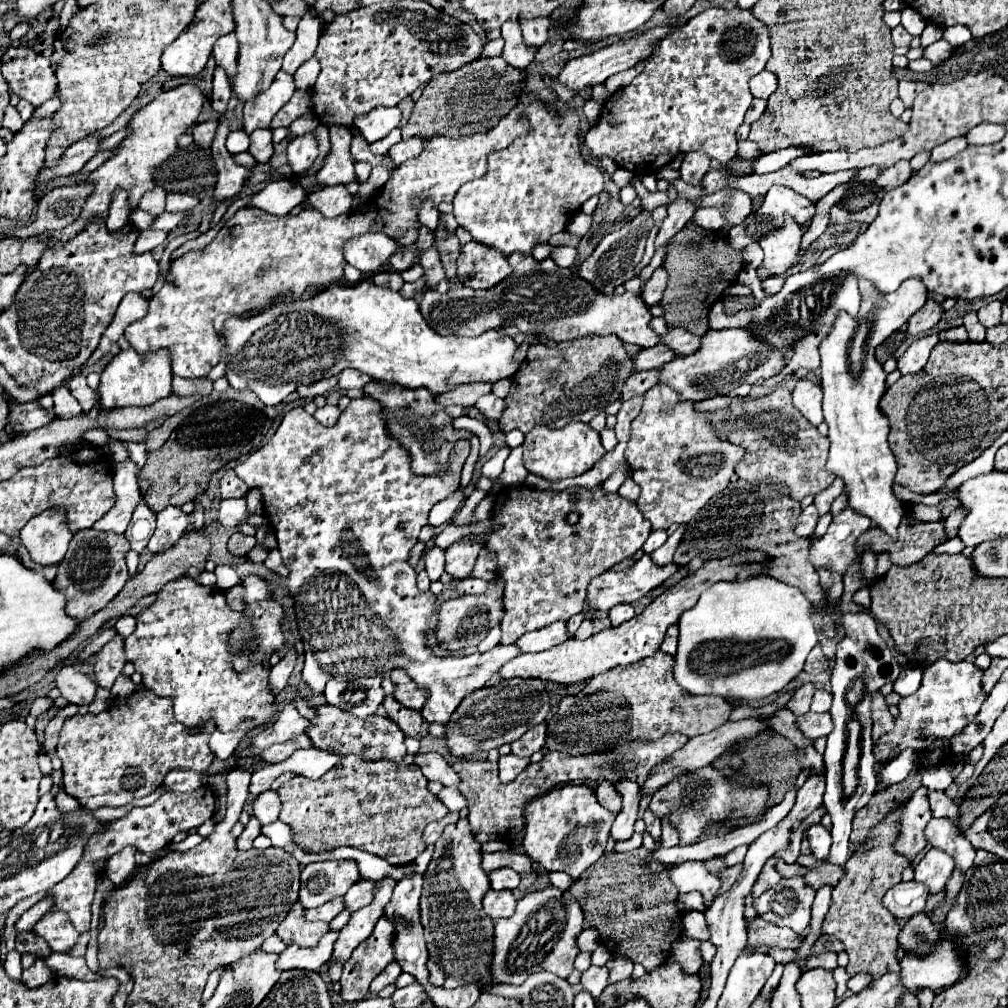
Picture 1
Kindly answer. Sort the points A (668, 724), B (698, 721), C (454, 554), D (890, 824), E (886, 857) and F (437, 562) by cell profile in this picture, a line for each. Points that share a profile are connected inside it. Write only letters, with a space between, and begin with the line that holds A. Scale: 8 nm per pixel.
A B
C
D E
F

